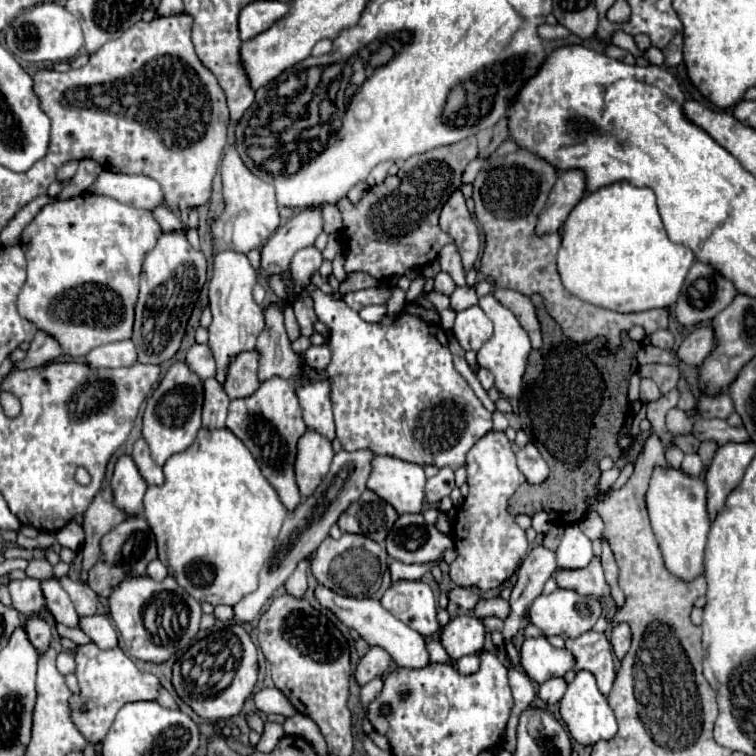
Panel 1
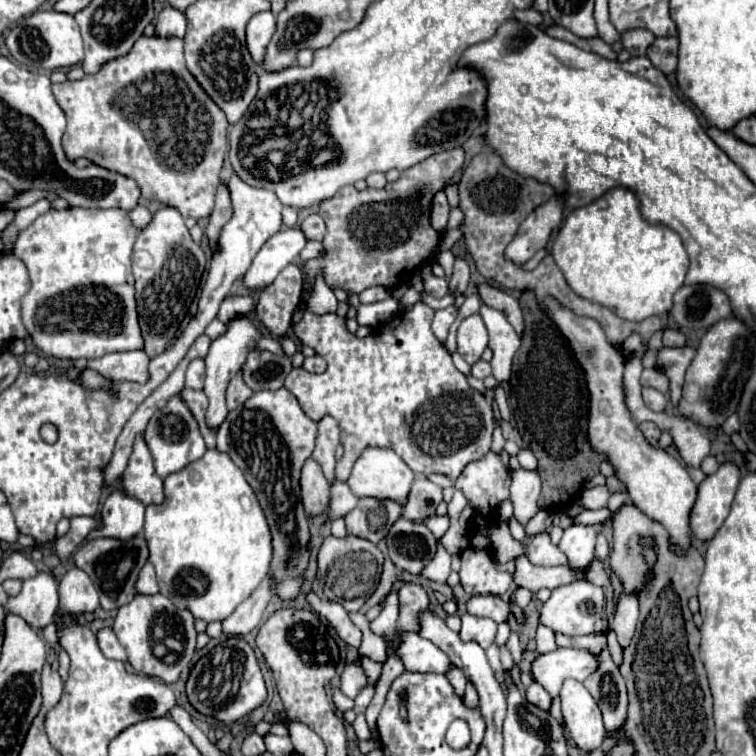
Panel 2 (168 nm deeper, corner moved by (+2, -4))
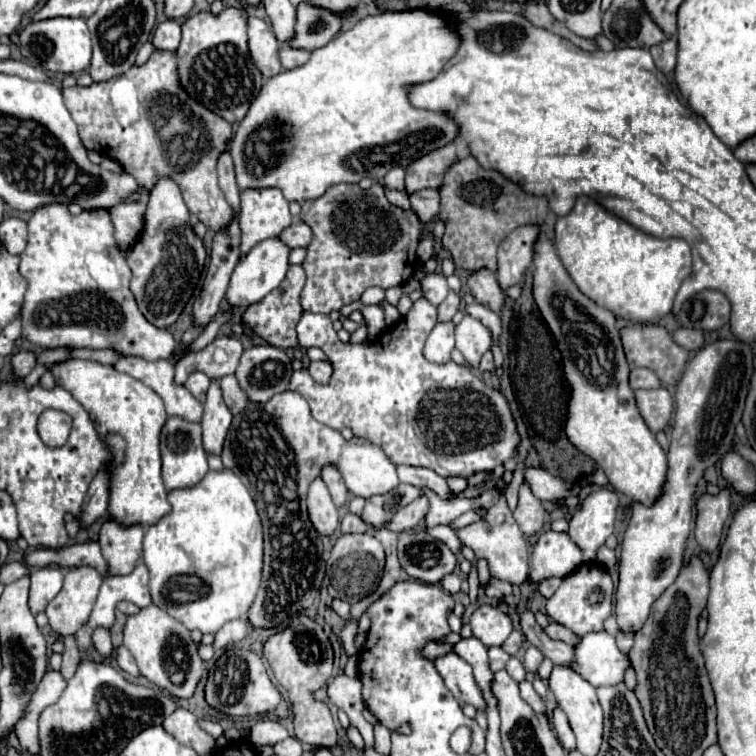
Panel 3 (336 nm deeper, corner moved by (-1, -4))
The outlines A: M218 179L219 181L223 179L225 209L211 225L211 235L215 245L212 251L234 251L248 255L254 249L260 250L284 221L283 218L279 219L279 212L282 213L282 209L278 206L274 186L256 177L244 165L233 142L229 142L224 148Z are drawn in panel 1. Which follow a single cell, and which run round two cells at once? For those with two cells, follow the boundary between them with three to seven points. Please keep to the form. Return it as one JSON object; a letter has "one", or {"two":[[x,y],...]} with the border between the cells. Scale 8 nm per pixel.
{"A":"one"}

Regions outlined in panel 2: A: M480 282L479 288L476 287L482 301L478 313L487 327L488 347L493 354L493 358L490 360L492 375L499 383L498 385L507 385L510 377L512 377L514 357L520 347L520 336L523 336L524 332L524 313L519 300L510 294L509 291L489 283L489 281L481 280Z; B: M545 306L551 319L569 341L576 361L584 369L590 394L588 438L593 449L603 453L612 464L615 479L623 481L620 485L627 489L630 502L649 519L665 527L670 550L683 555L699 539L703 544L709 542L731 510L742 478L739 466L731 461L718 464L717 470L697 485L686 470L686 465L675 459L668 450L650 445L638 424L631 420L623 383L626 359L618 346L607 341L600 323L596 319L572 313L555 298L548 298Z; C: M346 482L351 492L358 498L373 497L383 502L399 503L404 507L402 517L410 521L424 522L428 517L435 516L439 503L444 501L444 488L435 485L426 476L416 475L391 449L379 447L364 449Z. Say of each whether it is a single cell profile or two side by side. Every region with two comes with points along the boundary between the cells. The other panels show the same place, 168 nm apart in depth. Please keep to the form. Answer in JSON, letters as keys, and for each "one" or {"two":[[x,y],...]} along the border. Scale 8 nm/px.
{"A":{"two":[[482,304],[488,304],[499,310],[519,336]]},"B":{"two":[[698,485],[697,496],[692,505],[689,520],[689,528],[695,541]]},"C":{"two":[[417,475],[412,482],[404,506]]}}

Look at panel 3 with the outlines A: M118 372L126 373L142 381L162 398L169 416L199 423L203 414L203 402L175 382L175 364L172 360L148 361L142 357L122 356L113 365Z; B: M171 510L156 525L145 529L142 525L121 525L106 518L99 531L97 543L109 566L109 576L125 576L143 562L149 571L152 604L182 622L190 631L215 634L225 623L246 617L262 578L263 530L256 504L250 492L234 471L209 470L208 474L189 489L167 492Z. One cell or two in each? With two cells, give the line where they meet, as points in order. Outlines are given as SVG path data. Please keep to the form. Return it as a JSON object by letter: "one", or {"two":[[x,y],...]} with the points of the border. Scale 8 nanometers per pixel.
{"A":"one","B":{"two":[[146,529],[142,538],[141,561]]}}

